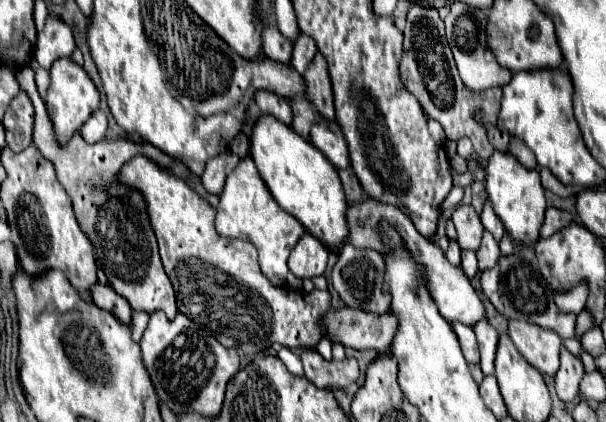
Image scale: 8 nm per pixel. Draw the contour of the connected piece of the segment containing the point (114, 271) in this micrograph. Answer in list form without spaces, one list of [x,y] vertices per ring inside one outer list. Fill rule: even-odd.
[[[30,67],[19,70],[16,79],[21,90],[29,96],[35,110],[35,126],[33,126],[33,142],[41,150],[41,154],[55,164],[57,178],[61,186],[67,190],[69,198],[73,200],[73,208],[77,214],[79,224],[83,226],[85,234],[89,236],[91,244],[95,246],[97,262],[105,270],[109,284],[131,304],[133,310],[143,310],[147,314],[155,310],[163,310],[167,318],[177,316],[177,300],[173,286],[163,270],[163,264],[159,260],[157,252],[157,240],[151,230],[151,224],[147,220],[147,208],[139,192],[127,190],[123,186],[115,184],[117,172],[121,166],[131,160],[137,154],[143,154],[157,162],[159,166],[167,168],[175,164],[171,156],[163,154],[149,142],[129,142],[129,140],[117,140],[107,142],[101,140],[97,144],[87,144],[79,134],[75,134],[65,146],[59,146],[51,128],[51,118],[47,116],[45,104],[37,92],[35,84],[35,72]]]

